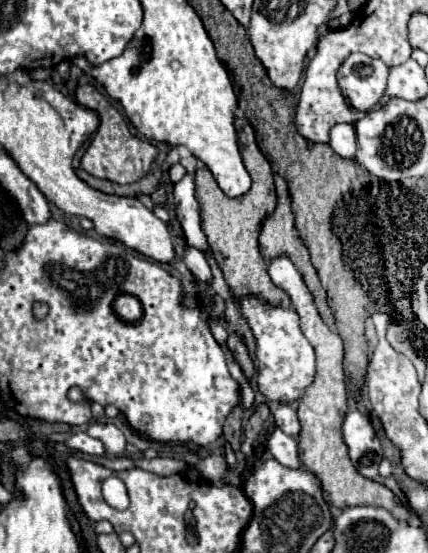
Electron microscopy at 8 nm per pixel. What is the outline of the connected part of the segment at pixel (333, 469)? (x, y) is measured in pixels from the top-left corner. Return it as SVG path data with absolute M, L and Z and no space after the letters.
M285 256L281 258L273 258L269 264L269 276L275 282L275 286L279 286L281 290L285 290L291 296L291 302L301 318L301 330L307 336L307 340L313 344L315 354L317 354L317 376L313 380L313 384L305 390L303 398L299 400L299 422L301 422L301 434L299 434L299 458L303 462L303 466L313 472L321 484L323 484L323 494L325 500L339 508L351 508L351 506L361 506L361 504L373 504L373 506L381 506L385 510L389 510L397 520L407 520L409 518L409 510L401 504L401 500L383 484L363 478L349 454L347 454L347 444L343 442L343 418L349 410L349 402L347 402L347 386L345 386L345 372L343 372L343 340L337 332L329 330L329 326L321 320L313 294L309 292L309 288L305 286L301 274L297 272L297 268L293 266L293 262Z

